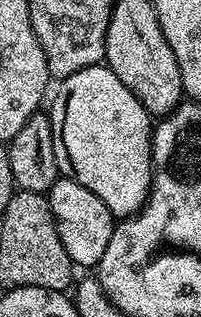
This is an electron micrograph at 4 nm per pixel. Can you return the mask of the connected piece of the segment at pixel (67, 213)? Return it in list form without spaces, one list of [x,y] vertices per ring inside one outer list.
[[[60,178],[56,180],[50,192],[46,193],[46,198],[53,210],[61,246],[65,246],[65,254],[69,254],[72,265],[79,267],[80,264],[83,268],[94,269],[101,262],[101,257],[105,255],[105,249],[109,247],[109,238],[117,223],[116,217],[112,216],[110,210],[105,206],[105,202],[101,202],[101,198],[97,198],[97,194],[93,194],[93,190],[85,190],[85,186],[81,186],[81,182]]]

